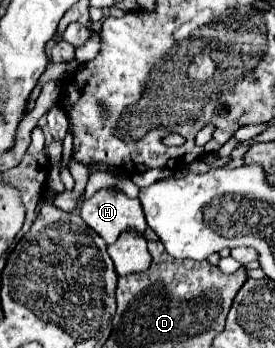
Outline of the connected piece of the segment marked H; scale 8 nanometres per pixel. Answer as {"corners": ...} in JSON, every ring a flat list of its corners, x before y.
{"corners":[[101,189,85,199,81,205,81,219,99,233,105,243,113,243,121,231,137,229,143,233,147,229,139,199,129,199,125,193,113,189]]}

